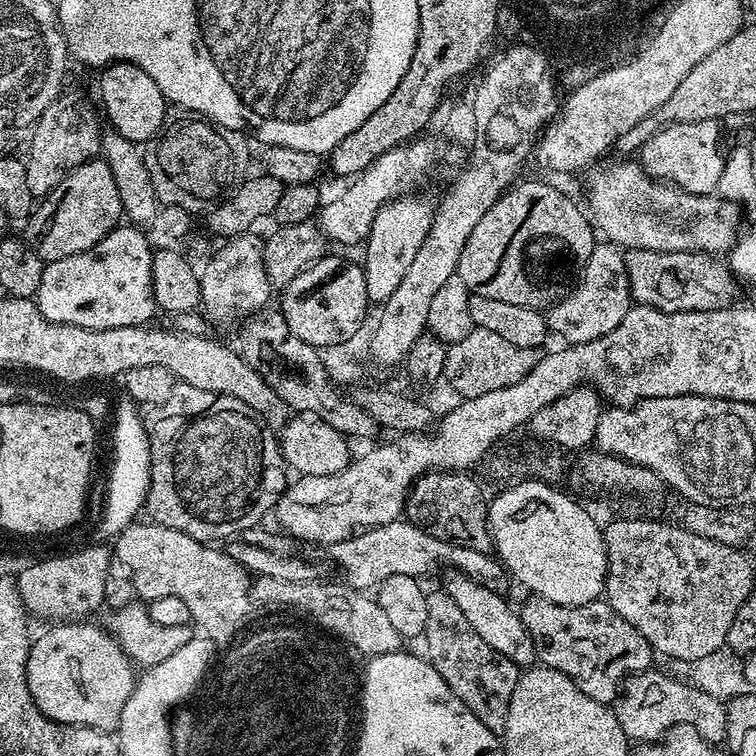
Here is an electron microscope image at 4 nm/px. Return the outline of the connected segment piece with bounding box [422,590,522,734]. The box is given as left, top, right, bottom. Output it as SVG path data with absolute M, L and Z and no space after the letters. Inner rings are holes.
M443 590L428 592L426 598L426 626L422 637L423 655L429 664L438 670L442 682L454 690L454 694L486 726L490 731L500 734L506 726L506 714L510 710L510 698L514 694L514 686L518 682L521 669L510 658L498 654L494 646L490 646L470 626L466 614L454 603L454 598Z

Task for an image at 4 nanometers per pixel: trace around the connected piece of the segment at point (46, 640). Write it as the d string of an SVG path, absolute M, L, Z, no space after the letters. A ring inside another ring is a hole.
M56 622L48 628L44 633L37 635L32 642L32 649L28 655L26 662L26 682L30 686L30 694L34 698L34 702L38 706L38 710L42 710L42 714L46 714L51 720L57 720L59 724L85 724L88 728L103 728L112 730L120 723L120 715L126 706L126 702L130 698L132 691L136 689L137 673L134 671L134 665L128 659L128 655L122 650L122 646L116 641L116 637L112 635L107 627L99 628L96 624L88 624L92 622Z

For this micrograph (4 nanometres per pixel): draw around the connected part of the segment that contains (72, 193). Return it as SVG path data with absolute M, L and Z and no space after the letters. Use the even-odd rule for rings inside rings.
M102 158L88 160L35 205L26 221L26 239L46 262L70 258L70 254L85 252L102 242L102 238L121 223L123 211L122 198L108 163Z

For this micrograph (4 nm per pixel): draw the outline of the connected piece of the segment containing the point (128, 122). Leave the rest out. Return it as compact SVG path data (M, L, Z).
M113 62L107 67L103 69L99 73L100 76L100 100L102 103L104 103L104 112L103 115L106 117L108 115L108 120L110 123L111 131L117 132L118 134L122 134L122 138L126 138L129 140L130 143L140 146L143 145L145 142L152 139L153 136L156 135L156 132L160 127L162 126L162 122L164 121L164 114L166 111L166 101L164 99L164 95L162 94L162 90L158 90L158 82L154 82L154 78L150 78L150 74L146 74L146 70L142 70L139 68L137 64L131 63L131 62Z

